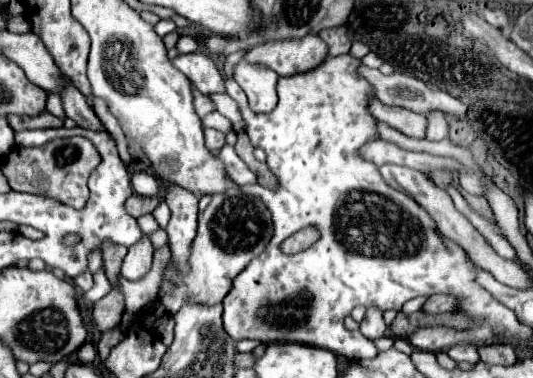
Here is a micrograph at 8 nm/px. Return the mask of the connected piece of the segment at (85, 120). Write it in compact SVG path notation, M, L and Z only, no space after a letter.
M66 83L66 89L62 93L62 103L64 103L66 115L70 119L74 119L76 125L80 125L84 129L92 129L92 131L106 131L106 127L102 125L102 121L98 119L94 109L88 105L86 97L80 95L76 91L76 87L72 87L72 83Z

